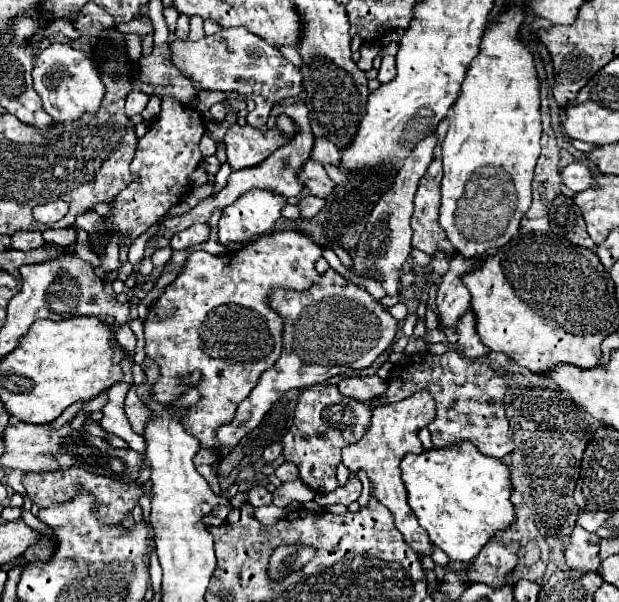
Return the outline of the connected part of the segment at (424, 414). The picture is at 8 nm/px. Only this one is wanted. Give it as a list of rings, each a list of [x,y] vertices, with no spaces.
[[[426,392],[414,394],[414,396],[410,396],[410,398],[402,400],[402,402],[376,406],[372,410],[370,430],[362,436],[360,442],[350,444],[350,446],[346,446],[342,450],[342,464],[352,474],[358,474],[360,470],[366,472],[366,476],[368,476],[368,480],[372,484],[372,496],[394,514],[396,528],[400,530],[402,538],[410,544],[410,548],[418,556],[432,556],[434,546],[428,540],[428,534],[422,530],[422,526],[418,524],[414,512],[410,510],[410,506],[406,502],[406,488],[404,488],[404,482],[400,478],[400,460],[408,452],[422,452],[424,450],[422,442],[418,440],[418,432],[422,428],[426,428],[434,420],[434,416],[436,416],[434,400]]]

